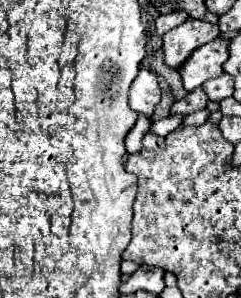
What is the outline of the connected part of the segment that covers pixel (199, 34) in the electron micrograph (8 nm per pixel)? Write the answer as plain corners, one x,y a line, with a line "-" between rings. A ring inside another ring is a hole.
188,18
184,24
172,28
170,32
166,32
162,36
164,40
164,62
178,70
182,66
182,62
186,62
186,58
200,48
206,42
212,42
214,38
218,38
220,30
214,24
202,22
202,20
192,20

